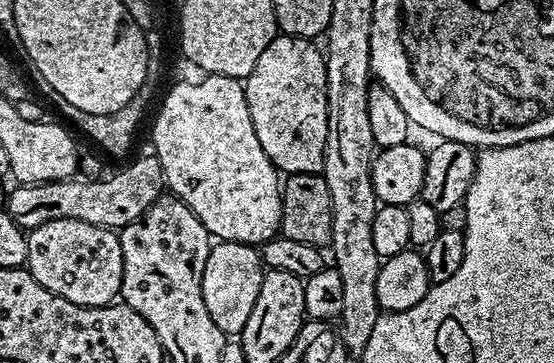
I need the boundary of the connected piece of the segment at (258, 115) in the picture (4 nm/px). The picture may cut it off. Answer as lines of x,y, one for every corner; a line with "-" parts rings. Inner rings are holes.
276,34
273,42
265,46
265,51
261,53
261,58
257,58
257,66
245,78
247,89
247,101
249,102
249,118
253,118
253,130
257,130
257,142
261,142
261,150
279,169
280,173
290,174
293,172
317,172
323,171
323,159
325,158
325,142
327,141
327,61
320,45
312,42
305,36
284,36

